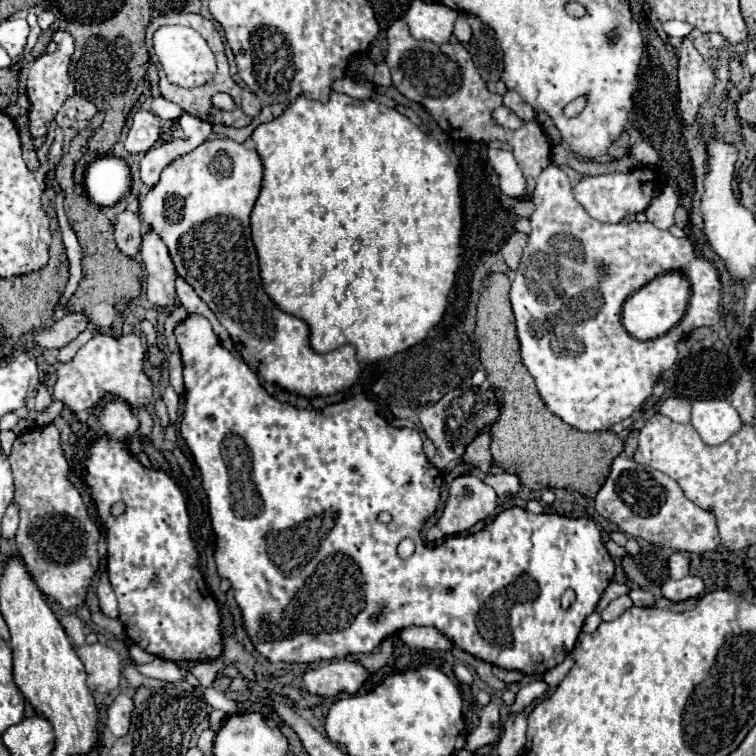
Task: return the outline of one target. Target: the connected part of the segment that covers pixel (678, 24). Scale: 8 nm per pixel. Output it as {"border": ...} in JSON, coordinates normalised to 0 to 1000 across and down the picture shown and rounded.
{"border":[[[881,28],[876,33],[876,38],[881,41],[884,49],[892,49],[892,52],[905,52],[915,44],[915,33],[913,30],[905,30],[905,28]]]}

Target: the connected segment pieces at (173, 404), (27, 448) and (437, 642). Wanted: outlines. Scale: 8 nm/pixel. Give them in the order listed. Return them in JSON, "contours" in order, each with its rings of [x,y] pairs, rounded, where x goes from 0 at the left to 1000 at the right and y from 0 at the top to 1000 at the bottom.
{"contours":[[[[222,509],[222,512],[217,515],[217,522],[214,522],[214,528],[217,528],[220,538],[222,538],[225,557],[228,557],[228,560],[233,560],[233,549],[235,549],[235,522],[233,522],[233,517],[228,515],[228,509]]],[[[71,562],[50,565],[45,570],[29,573],[21,578],[16,589],[16,599],[11,602],[16,626],[19,626],[19,665],[24,668],[26,676],[26,697],[21,705],[21,726],[24,737],[34,745],[37,758],[53,776],[53,782],[63,790],[69,790],[79,803],[85,806],[98,806],[111,798],[114,782],[119,776],[119,769],[130,753],[130,697],[127,692],[116,684],[114,671],[108,665],[108,657],[103,647],[90,636],[90,610],[82,602],[79,594],[79,575]]],[[[540,829],[529,837],[532,848],[550,858],[566,858],[566,861],[593,861],[598,851],[574,829]]]]}

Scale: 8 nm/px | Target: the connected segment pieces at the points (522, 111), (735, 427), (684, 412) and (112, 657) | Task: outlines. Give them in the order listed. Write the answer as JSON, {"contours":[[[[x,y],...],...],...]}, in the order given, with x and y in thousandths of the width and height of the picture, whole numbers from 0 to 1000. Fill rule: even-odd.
{"contours":[[[[672,120],[669,126],[667,126],[667,139],[677,147],[677,149],[683,149],[690,160],[709,160],[709,149],[706,149],[706,144],[685,126],[685,123],[680,123],[680,120]]],[[[939,528],[921,530],[915,536],[915,565],[923,570],[931,586],[952,589],[979,570],[981,557],[976,544],[963,530]]],[[[886,525],[873,536],[873,546],[894,560],[913,560],[913,530],[899,525]]],[[[108,853],[101,856],[106,874],[116,890],[116,909],[124,917],[146,917],[159,903],[159,872],[156,864],[140,853]]]]}

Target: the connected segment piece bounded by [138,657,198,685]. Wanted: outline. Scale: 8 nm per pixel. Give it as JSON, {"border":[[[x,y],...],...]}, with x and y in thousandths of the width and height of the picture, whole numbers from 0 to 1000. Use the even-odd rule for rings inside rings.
{"border":[[[206,869],[201,877],[193,877],[193,880],[183,880],[183,888],[193,896],[204,896],[204,898],[212,898],[212,901],[222,901],[222,903],[251,903],[251,906],[262,906],[259,896],[249,888],[246,893],[241,890],[241,885],[230,877],[230,874],[222,874],[222,872],[212,872]]]}

